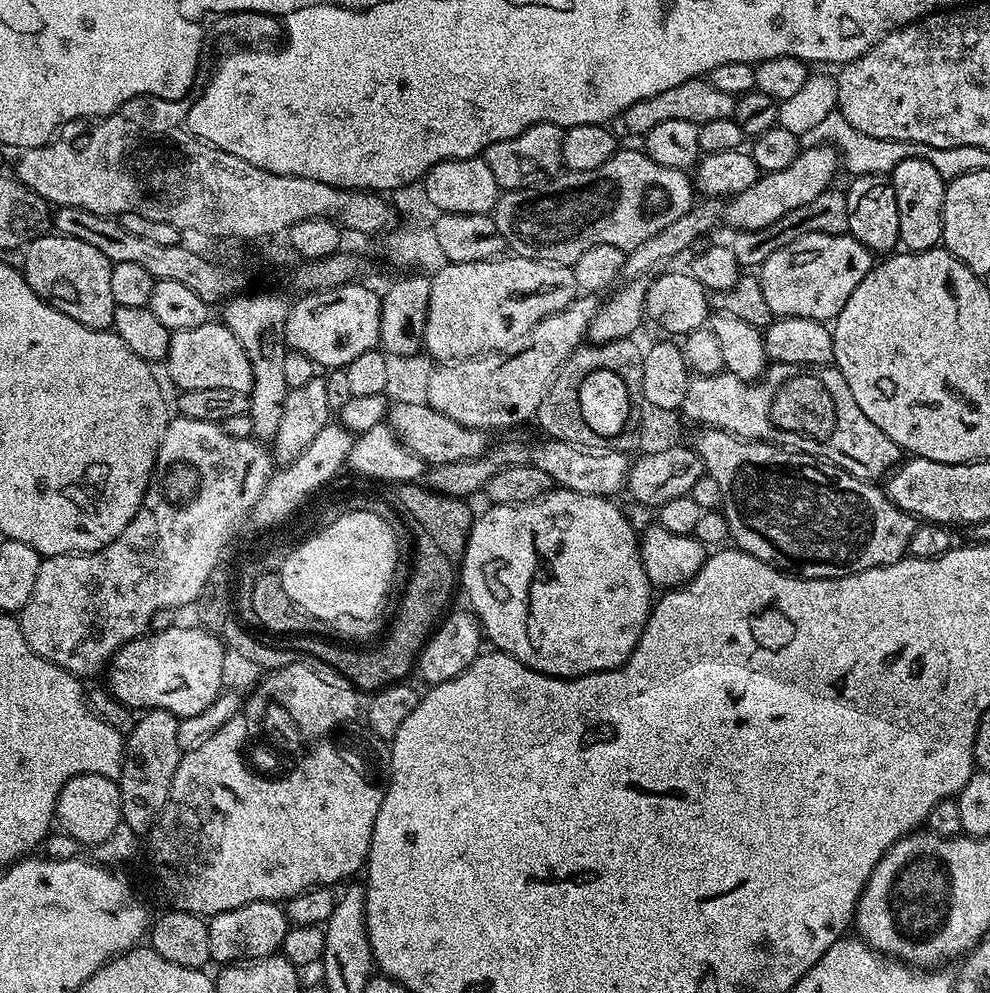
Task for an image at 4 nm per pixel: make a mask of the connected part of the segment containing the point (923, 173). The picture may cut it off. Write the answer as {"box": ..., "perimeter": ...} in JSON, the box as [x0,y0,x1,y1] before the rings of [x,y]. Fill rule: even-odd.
{"box":[890,158,946,252],"perimeter":[[[906,158],[894,166],[890,174],[894,186],[894,198],[898,198],[898,230],[900,244],[910,252],[925,252],[941,243],[942,206],[946,182],[930,162],[922,158]]]}

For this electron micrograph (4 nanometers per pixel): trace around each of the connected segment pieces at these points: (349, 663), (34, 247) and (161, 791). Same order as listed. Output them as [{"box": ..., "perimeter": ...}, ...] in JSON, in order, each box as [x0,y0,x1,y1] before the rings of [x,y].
[{"box":[295,556,458,694],"perimeter":[[[444,556],[432,558],[414,558],[412,573],[409,582],[404,588],[403,595],[399,597],[400,609],[384,636],[384,641],[377,648],[369,652],[359,652],[356,648],[343,648],[343,643],[333,642],[328,638],[321,638],[315,634],[300,634],[295,637],[296,648],[301,657],[311,658],[321,665],[327,666],[331,671],[340,673],[348,679],[348,683],[357,690],[365,688],[368,694],[403,681],[408,671],[417,667],[420,651],[427,644],[432,633],[436,631],[442,617],[449,611],[448,603],[452,600],[452,591],[458,588],[457,580],[450,572],[450,566]]]},{"box":[23,234,116,330],"perimeter":[[[45,234],[32,240],[23,249],[24,280],[47,304],[54,306],[62,314],[82,322],[82,326],[97,330],[112,328],[112,319],[116,313],[114,294],[110,291],[112,261],[94,250],[94,246],[78,238],[59,234]]]},{"box":[118,708,182,834],"perimeter":[[[154,708],[141,716],[144,717],[133,726],[132,733],[127,733],[124,741],[124,758],[118,769],[118,783],[121,821],[137,834],[147,834],[152,831],[166,806],[182,753],[178,746],[180,720],[174,713]]]}]

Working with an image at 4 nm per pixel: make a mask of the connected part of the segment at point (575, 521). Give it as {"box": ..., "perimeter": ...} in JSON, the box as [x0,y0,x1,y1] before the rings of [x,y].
{"box":[460,487,654,676],"perimeter":[[[557,487],[549,490],[543,498],[533,500],[531,504],[497,504],[489,507],[475,517],[472,522],[472,533],[468,536],[468,545],[464,551],[464,563],[460,566],[462,592],[468,595],[471,611],[477,620],[485,637],[493,640],[495,647],[527,668],[541,672],[547,676],[589,676],[595,672],[605,672],[611,668],[621,668],[628,661],[634,646],[642,638],[642,630],[648,621],[648,614],[654,603],[654,586],[646,578],[646,570],[640,557],[640,541],[637,529],[630,526],[624,517],[624,509],[615,499],[607,496],[591,496],[578,494],[569,488]]]}

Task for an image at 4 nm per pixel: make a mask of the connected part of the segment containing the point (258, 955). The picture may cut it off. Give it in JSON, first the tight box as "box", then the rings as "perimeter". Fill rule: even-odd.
{"box":[208,900,289,966],"perimeter":[[[270,900],[250,902],[234,910],[219,912],[208,920],[212,960],[218,962],[217,965],[227,966],[277,955],[283,949],[289,927],[287,911]]]}

